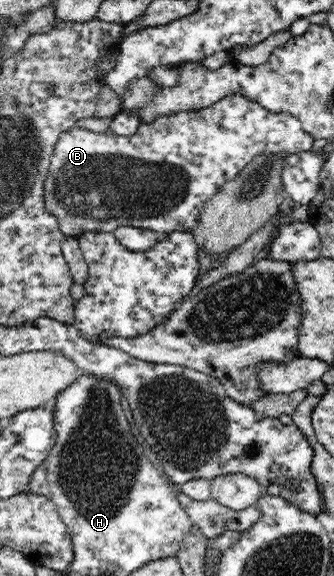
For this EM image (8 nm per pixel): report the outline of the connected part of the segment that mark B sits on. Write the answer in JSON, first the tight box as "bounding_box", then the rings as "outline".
{"bounding_box":[43,94,314,240],"outline":[[[240,94],[222,98],[222,100],[214,102],[209,108],[194,110],[194,112],[178,112],[170,117],[159,117],[150,124],[141,122],[134,136],[117,135],[111,130],[96,134],[88,129],[74,126],[63,132],[54,145],[49,172],[46,176],[46,182],[44,182],[43,202],[45,202],[46,211],[58,220],[59,232],[63,236],[74,237],[76,240],[85,233],[113,233],[120,226],[132,226],[163,234],[175,230],[192,232],[198,224],[198,218],[205,202],[214,194],[218,194],[226,182],[235,180],[238,174],[241,174],[242,170],[245,170],[245,167],[252,163],[256,157],[266,155],[270,156],[270,159],[286,159],[292,154],[303,151],[310,152],[313,142],[314,139],[311,134],[302,128],[302,123],[298,118],[286,113],[270,113],[269,110],[263,109],[257,102],[251,102]]]}

